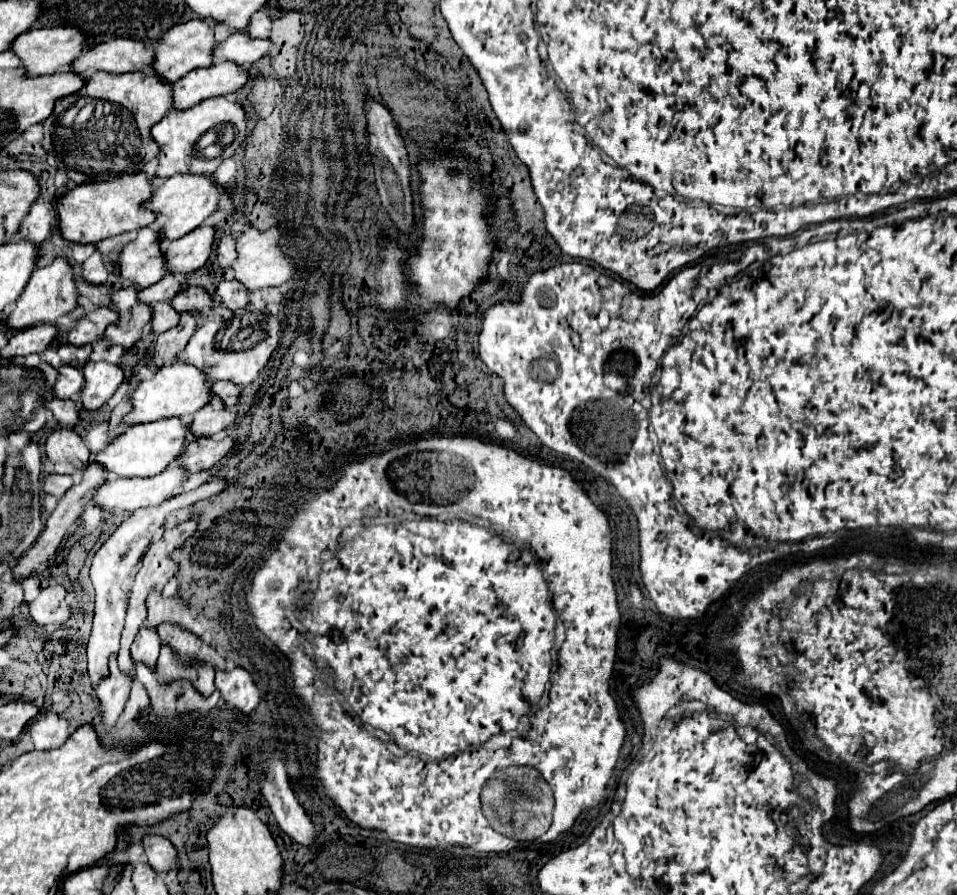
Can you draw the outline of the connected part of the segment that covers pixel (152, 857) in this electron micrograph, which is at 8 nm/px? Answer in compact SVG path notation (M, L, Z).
M147 835L143 839L143 845L145 845L145 855L149 859L149 865L157 873L169 873L181 869L177 849L169 839L159 835Z

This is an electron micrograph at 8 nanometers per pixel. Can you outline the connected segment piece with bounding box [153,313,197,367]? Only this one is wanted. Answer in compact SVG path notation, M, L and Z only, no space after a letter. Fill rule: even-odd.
M183 313L181 323L177 327L173 327L171 331L161 333L159 339L157 339L157 345L155 345L155 353L153 353L155 365L161 367L161 365L167 365L169 361L175 361L177 351L185 349L185 343L193 335L195 327L197 327L195 317L191 313Z

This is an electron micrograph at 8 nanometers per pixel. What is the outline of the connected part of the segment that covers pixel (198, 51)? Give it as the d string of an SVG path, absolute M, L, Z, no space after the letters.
M193 19L193 21L171 27L165 33L165 37L159 41L159 47L155 53L153 69L157 71L157 75L169 83L175 83L177 79L181 79L183 75L187 75L189 71L193 71L197 67L211 67L213 65L213 47L217 45L217 41L215 41L215 27L217 25L219 23L209 25L209 21Z

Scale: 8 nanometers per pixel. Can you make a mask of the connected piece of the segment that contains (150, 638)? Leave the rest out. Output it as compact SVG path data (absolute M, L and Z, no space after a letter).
M143 623L137 639L131 645L131 657L135 661L147 663L149 667L155 667L155 661L159 657L159 647L161 647L161 639L157 635L157 629Z

